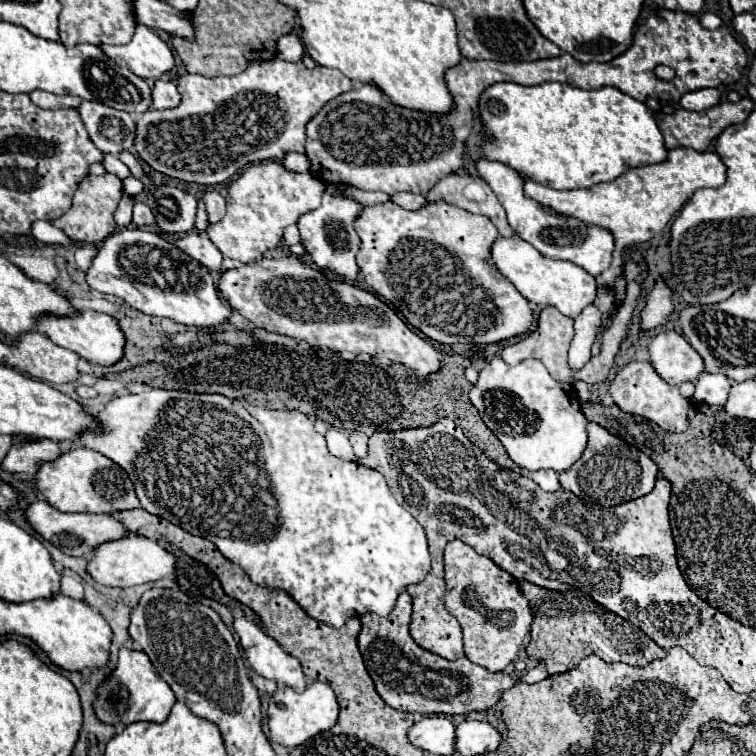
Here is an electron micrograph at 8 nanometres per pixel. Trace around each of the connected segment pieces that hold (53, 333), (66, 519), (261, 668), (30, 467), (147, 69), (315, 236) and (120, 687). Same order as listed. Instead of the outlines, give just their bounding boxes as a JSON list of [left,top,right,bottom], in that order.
[[37,311,125,365],[27,501,127,559],[235,617,307,691],[1,439,61,475],[101,25,175,79],[297,193,363,281],[93,647,175,727]]

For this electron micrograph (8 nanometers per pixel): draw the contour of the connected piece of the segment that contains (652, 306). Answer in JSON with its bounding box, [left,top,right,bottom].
[639,277,675,331]

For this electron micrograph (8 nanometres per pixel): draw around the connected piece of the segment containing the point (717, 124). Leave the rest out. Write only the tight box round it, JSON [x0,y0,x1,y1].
[659,95,753,151]

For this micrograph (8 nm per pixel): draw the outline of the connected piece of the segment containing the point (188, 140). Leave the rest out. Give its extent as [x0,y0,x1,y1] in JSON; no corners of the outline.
[135,57,353,185]

